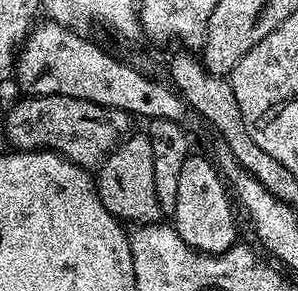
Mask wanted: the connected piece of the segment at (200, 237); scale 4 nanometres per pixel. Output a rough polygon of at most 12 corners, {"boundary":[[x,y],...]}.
{"boundary":[[197,152],[179,176],[177,235],[202,254],[238,241],[212,160]]}

